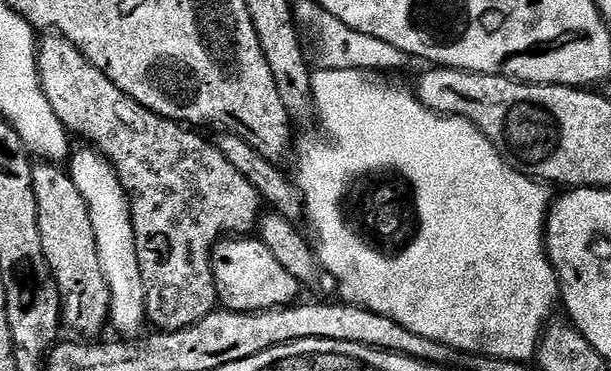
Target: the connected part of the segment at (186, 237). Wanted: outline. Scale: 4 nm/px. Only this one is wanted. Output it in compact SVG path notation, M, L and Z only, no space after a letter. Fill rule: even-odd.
M48 35L48 37L39 42L38 52L36 54L36 69L40 72L40 82L42 83L42 91L46 95L46 99L50 103L50 107L54 109L54 115L58 115L58 119L63 123L64 128L69 134L85 137L87 144L95 148L97 153L101 153L106 161L111 162L112 168L116 170L118 179L122 183L124 190L130 194L132 203L132 222L134 223L134 235L136 236L136 250L138 251L138 263L142 267L142 279L144 285L148 289L148 312L146 314L149 322L153 321L155 328L160 331L169 329L185 329L194 323L198 323L204 316L213 312L217 308L218 298L216 296L216 278L212 276L212 254L221 240L223 233L236 233L232 235L248 235L248 233L257 228L258 222L262 216L262 198L257 189L255 189L249 179L240 174L234 166L231 165L222 154L221 150L211 145L208 141L203 141L199 137L199 132L193 131L188 127L181 127L177 122L167 121L164 117L160 117L157 113L152 113L148 109L144 109L137 101L130 99L130 95L126 95L117 87L113 81L107 77L102 71L98 71L98 67L94 67L77 49L74 48L69 41L59 35Z

